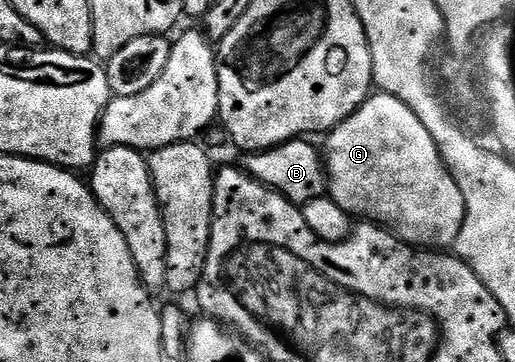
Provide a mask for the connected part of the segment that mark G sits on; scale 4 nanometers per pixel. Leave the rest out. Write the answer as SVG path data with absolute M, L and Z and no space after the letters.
M383 93L369 94L368 100L351 117L342 120L337 127L333 127L331 131L327 132L325 139L328 140L322 143L322 154L328 169L328 195L343 211L348 212L353 217L364 215L360 217L391 229L404 242L413 244L421 249L448 249L455 244L464 220L464 198L454 181L454 177L448 172L442 157L438 153L438 145L434 141L434 137L430 137L430 129L426 129L426 125L422 125L422 121L418 121L418 117L414 117L414 109L410 109L410 105L398 101L398 97L393 95L385 95Z

